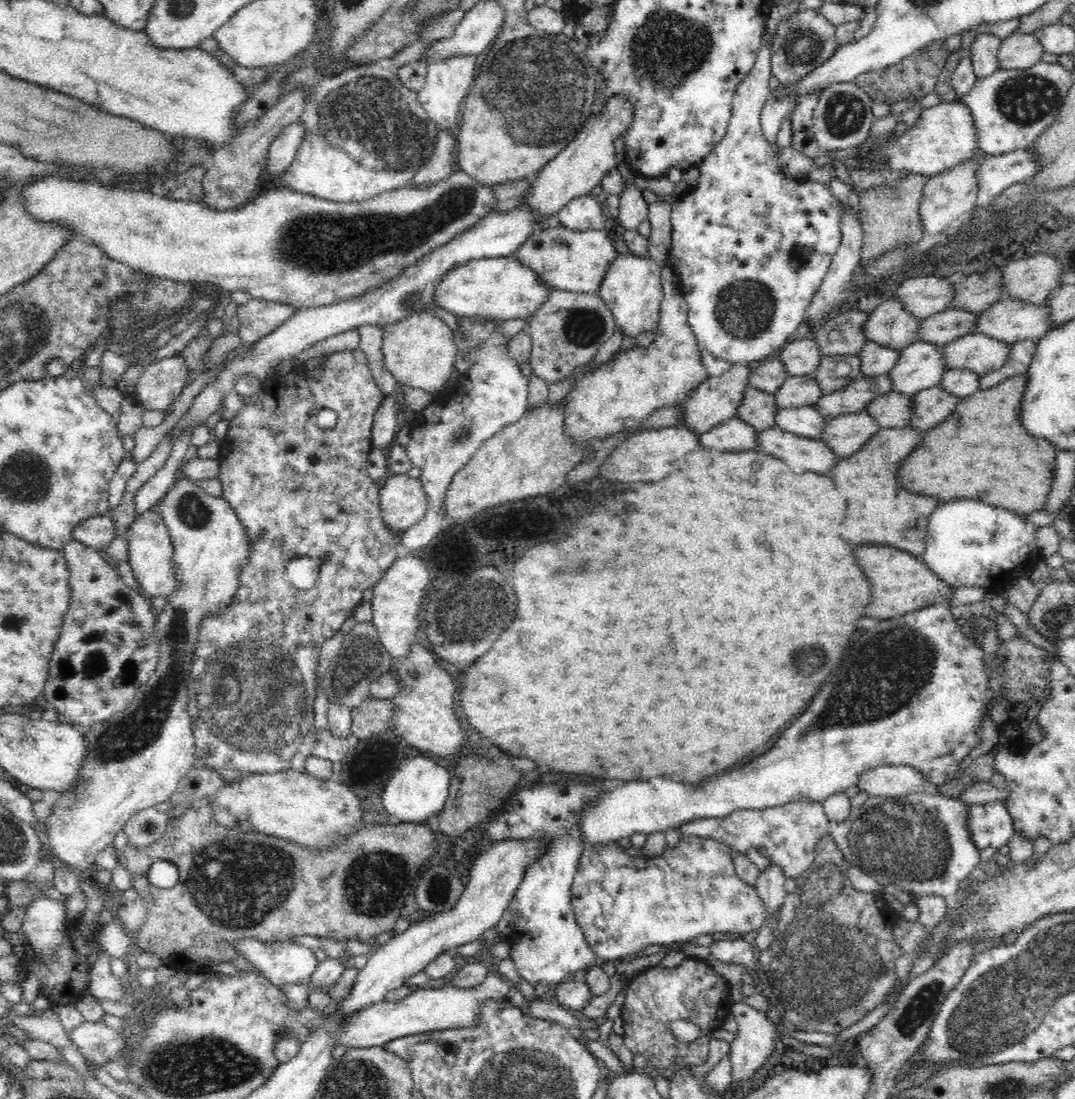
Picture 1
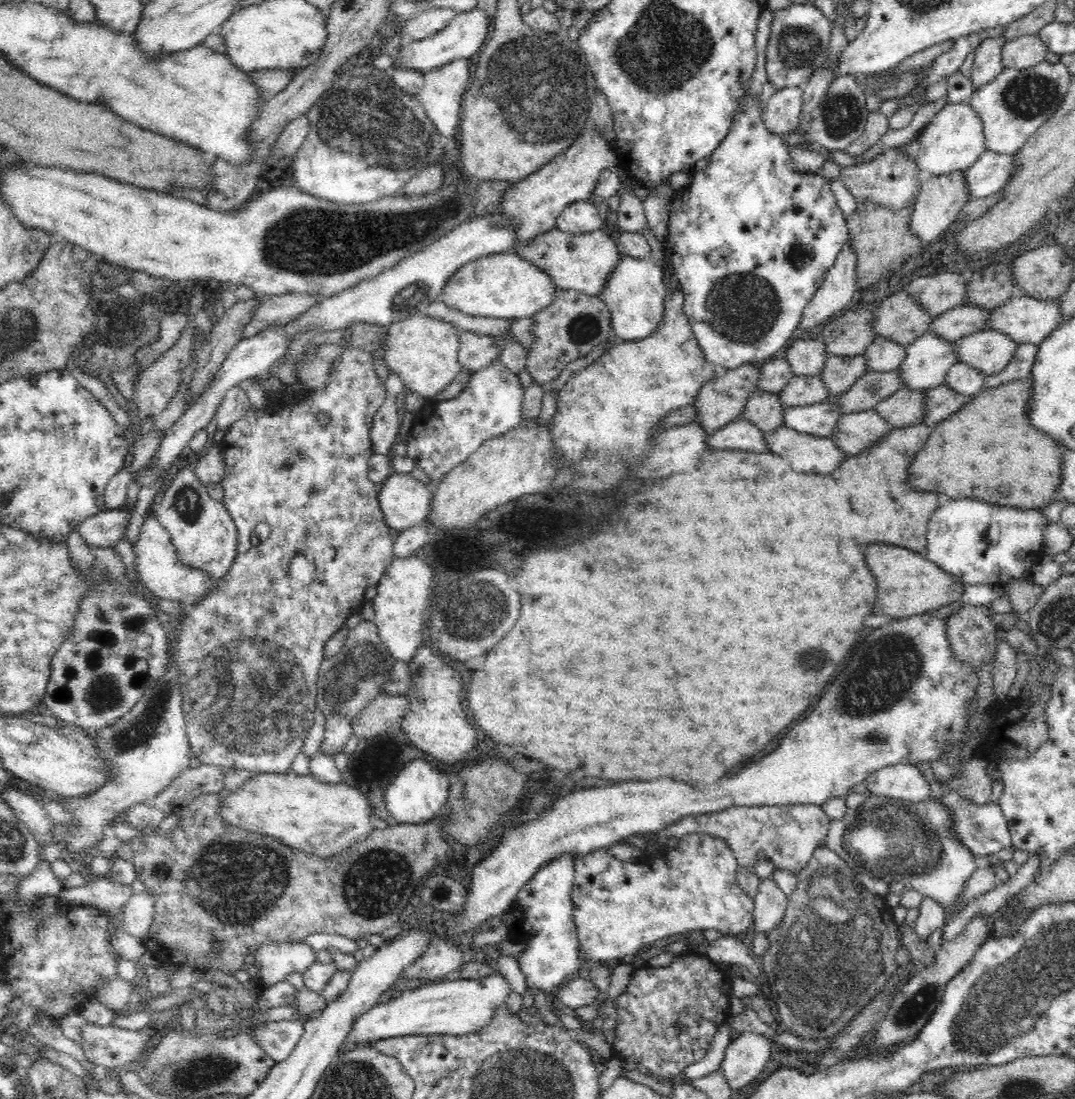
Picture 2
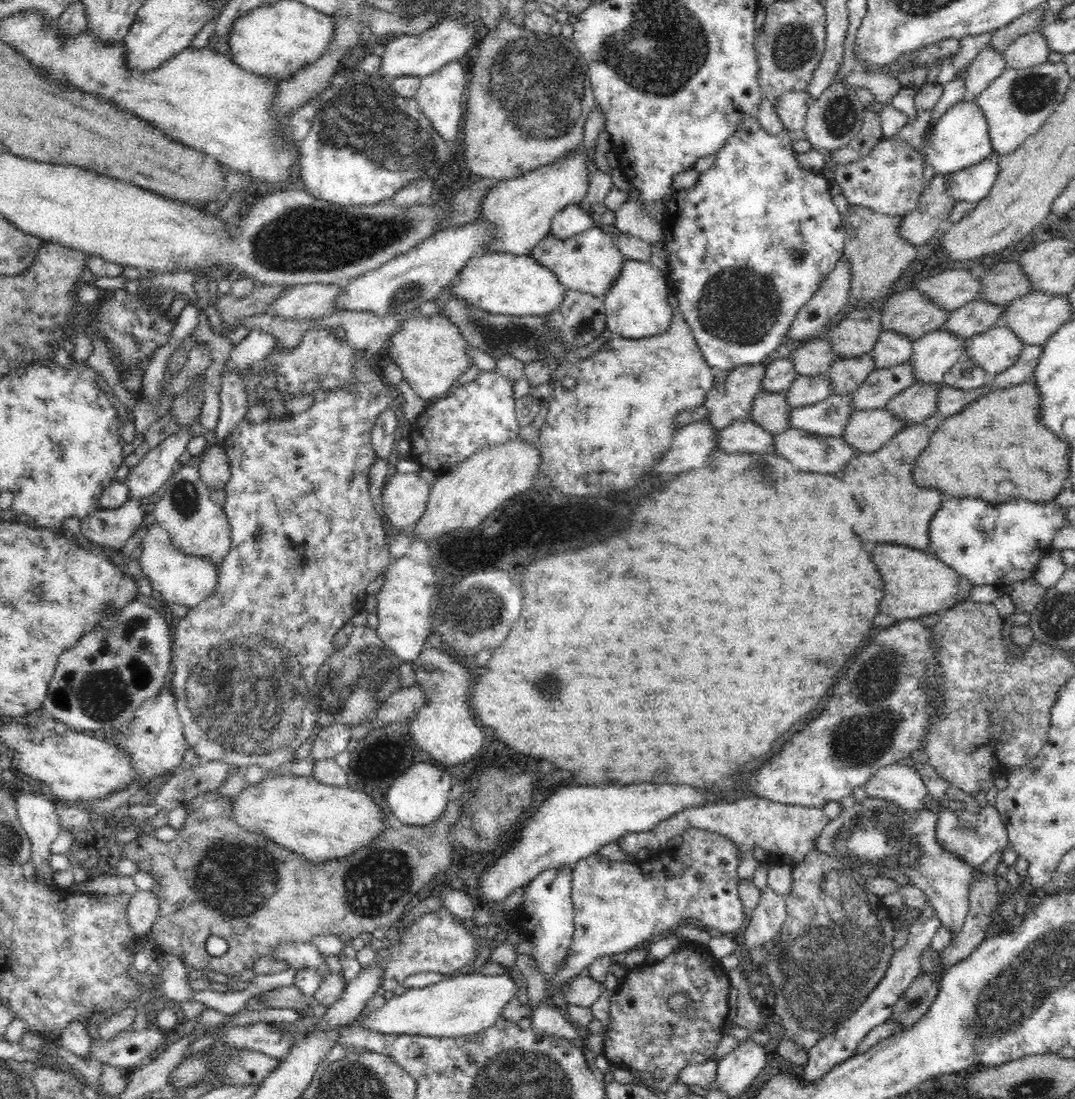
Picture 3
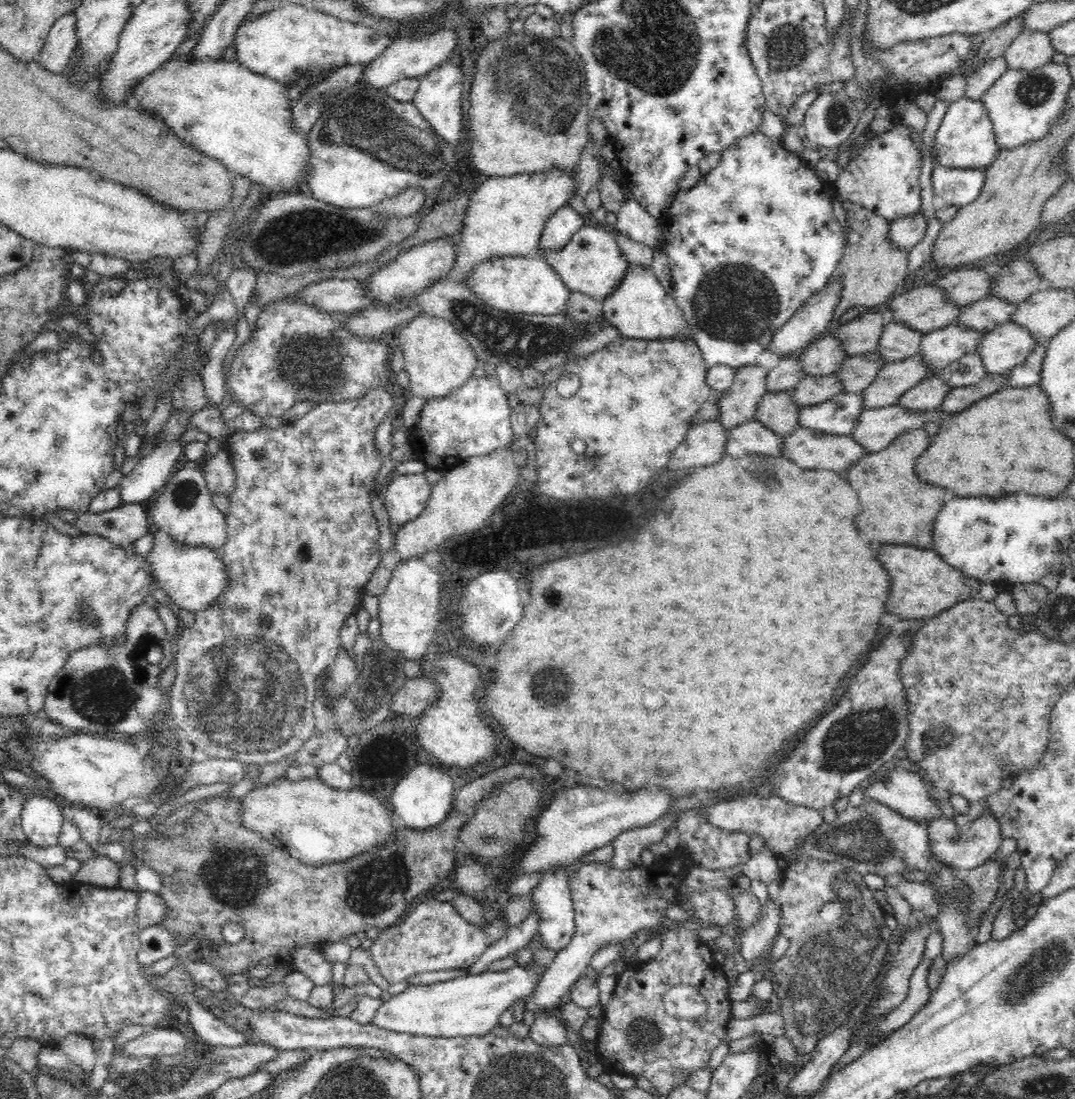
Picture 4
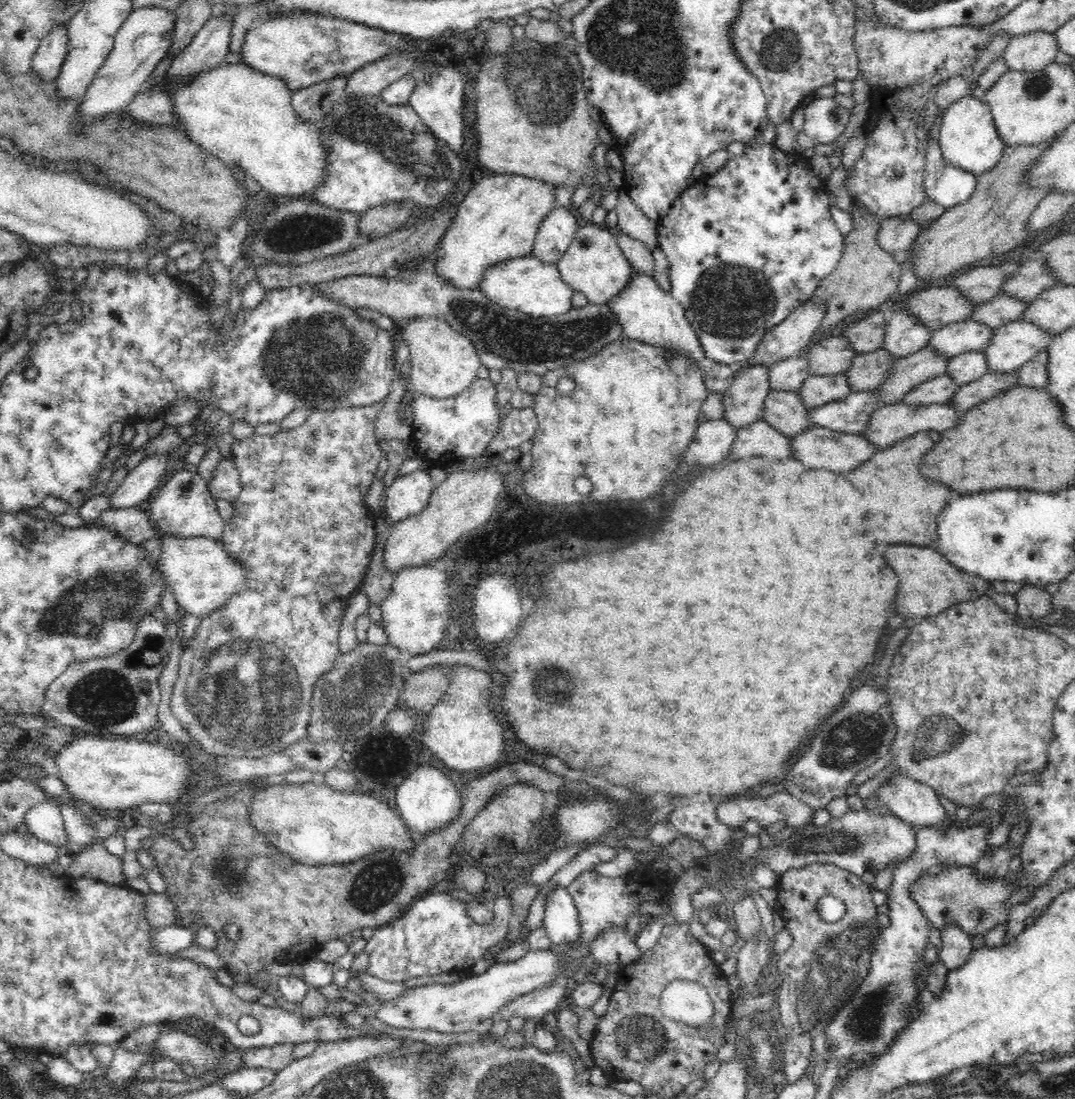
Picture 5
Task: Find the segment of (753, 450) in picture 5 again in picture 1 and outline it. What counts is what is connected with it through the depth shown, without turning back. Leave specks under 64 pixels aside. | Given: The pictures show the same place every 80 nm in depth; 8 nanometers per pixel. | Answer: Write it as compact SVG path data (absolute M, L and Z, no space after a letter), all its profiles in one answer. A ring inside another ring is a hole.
M732 417L716 428L700 434L700 446L719 451L752 451L758 444L758 431L740 417Z

